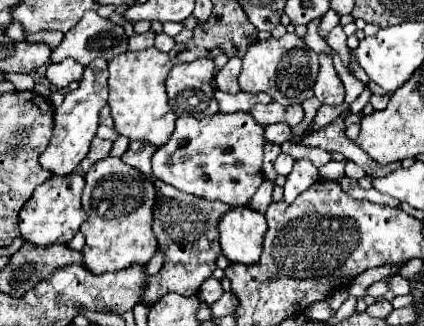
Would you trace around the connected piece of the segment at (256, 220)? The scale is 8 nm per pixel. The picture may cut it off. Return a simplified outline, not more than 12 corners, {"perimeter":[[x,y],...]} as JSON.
{"perimeter":[[234,207],[220,223],[220,249],[232,263],[254,265],[266,217]]}

